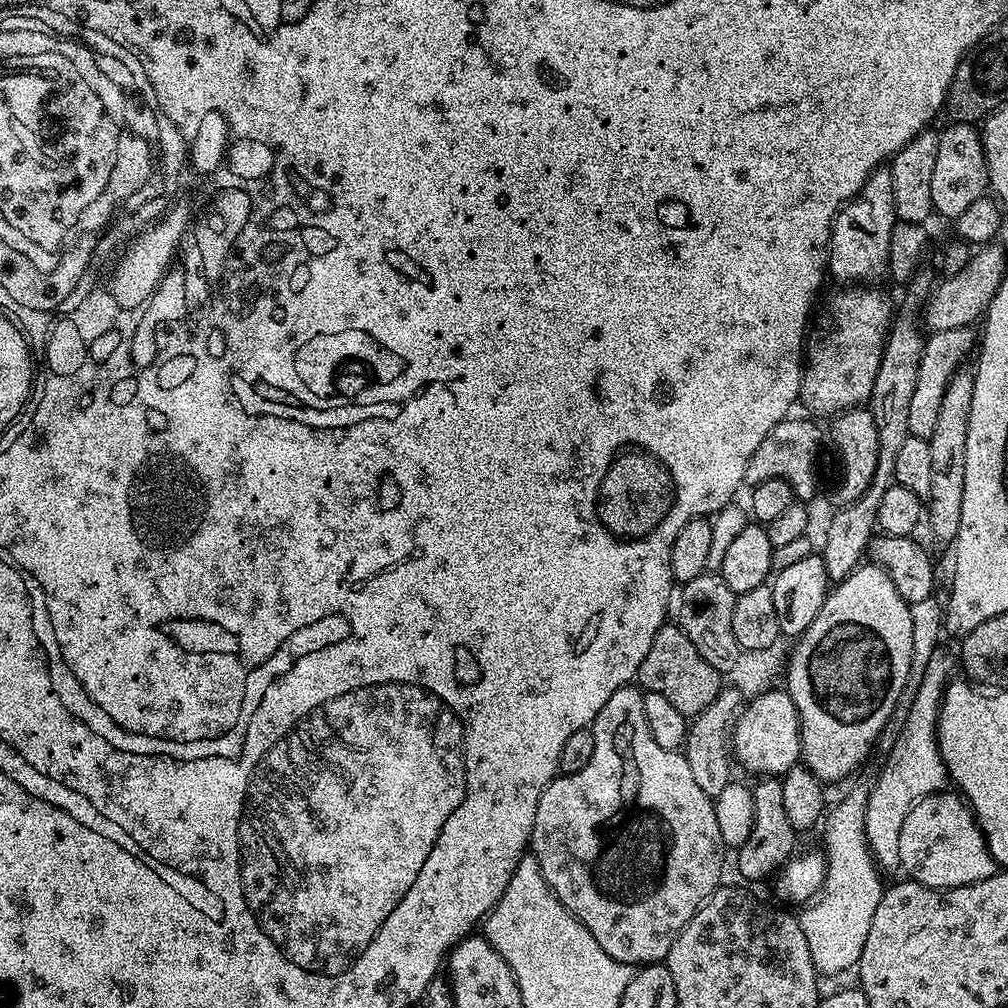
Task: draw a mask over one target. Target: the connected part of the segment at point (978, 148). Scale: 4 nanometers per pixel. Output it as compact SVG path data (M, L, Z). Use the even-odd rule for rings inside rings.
M952 122L949 125L948 129L940 132L938 159L934 161L934 174L930 177L930 198L937 213L955 218L978 202L978 198L989 191L990 185L980 132L970 124Z

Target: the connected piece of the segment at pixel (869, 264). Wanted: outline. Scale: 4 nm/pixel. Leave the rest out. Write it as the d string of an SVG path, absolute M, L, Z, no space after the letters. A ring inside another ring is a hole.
M891 167L875 168L868 175L857 196L853 196L839 212L832 223L832 233L828 243L827 271L836 280L848 280L849 285L872 282L875 276L884 276L890 254L890 234L896 225L894 210L894 182Z

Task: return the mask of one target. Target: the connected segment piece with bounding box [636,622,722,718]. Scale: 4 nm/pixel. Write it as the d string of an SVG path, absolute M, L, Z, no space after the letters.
M666 622L654 634L654 642L650 642L650 651L646 658L642 658L642 666L636 675L639 687L644 692L653 692L654 694L663 694L670 703L682 714L689 718L697 716L714 698L718 698L722 687L722 673L714 670L702 654L698 654L698 649L690 638L680 629L679 623Z

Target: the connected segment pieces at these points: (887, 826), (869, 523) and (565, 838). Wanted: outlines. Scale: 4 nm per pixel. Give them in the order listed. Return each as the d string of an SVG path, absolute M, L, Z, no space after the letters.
M937 650L930 658L918 694L911 703L910 714L907 715L893 748L883 757L884 765L881 766L876 781L868 788L865 836L872 857L881 869L895 869L899 865L898 834L902 830L902 822L906 822L906 814L910 814L917 800L949 787L948 768L944 765L936 741L936 723L940 717L940 701L944 698L946 687L944 675L951 670L952 664L954 668L953 657L951 660L943 650Z
M917 271L906 285L908 301L898 308L898 315L890 325L884 352L880 356L878 374L874 374L874 390L866 405L868 413L874 418L874 427L878 429L878 466L874 470L874 478L862 498L835 509L836 513L824 532L822 555L826 574L832 582L845 580L855 568L860 567L876 528L878 502L882 502L882 494L886 494L886 490L890 490L890 486L896 483L894 461L910 434L910 401L914 395L914 385L918 383L918 366L922 366L922 350L926 339L925 329L918 317L924 301L928 299L928 293L934 287L931 274L924 271Z
M629 686L614 690L606 706L598 710L595 720L590 727L594 734L594 754L578 774L557 775L544 788L542 798L538 802L538 810L534 814L534 826L532 827L532 839L530 841L530 852L538 858L538 866L542 866L542 878L554 890L554 894L594 934L594 942L610 954L612 960L633 966L645 964L659 964L667 961L670 946L678 938L678 934L688 925L690 918L710 898L710 894L721 887L720 875L724 872L724 855L726 849L722 842L722 834L718 834L718 822L714 818L713 797L706 794L706 790L698 787L694 779L694 773L690 770L690 762L686 762L683 751L662 750L658 742L654 742L654 734L650 734L650 726L646 726L646 714L642 714L642 702L644 692L639 687Z

